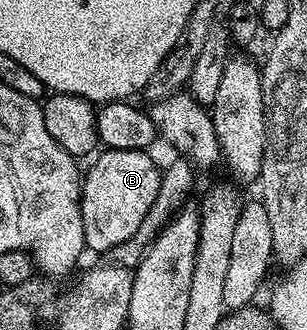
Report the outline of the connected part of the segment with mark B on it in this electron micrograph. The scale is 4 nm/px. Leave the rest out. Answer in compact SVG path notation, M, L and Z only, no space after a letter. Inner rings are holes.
M106 149L100 153L93 158L94 166L87 173L85 170L81 202L86 249L105 255L112 247L132 239L144 223L148 207L156 203L162 169L149 152L141 149Z

